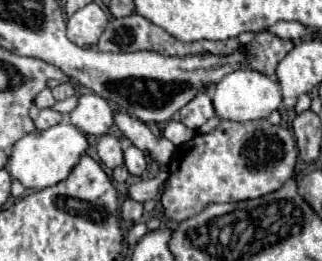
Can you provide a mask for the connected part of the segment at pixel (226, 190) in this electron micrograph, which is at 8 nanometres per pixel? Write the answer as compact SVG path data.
M255 119L247 123L233 123L221 121L217 129L205 135L195 135L191 141L179 145L169 161L169 177L161 189L161 207L165 219L171 221L185 221L197 215L207 203L231 203L231 201L245 201L257 199L271 191L277 191L295 171L299 149L295 147L295 139L291 129L283 125L273 125L269 119Z

